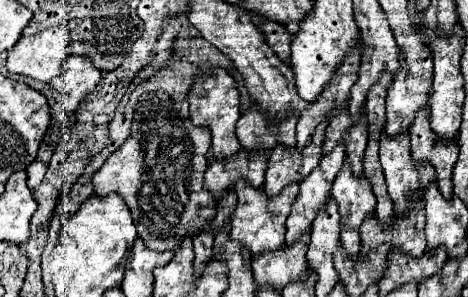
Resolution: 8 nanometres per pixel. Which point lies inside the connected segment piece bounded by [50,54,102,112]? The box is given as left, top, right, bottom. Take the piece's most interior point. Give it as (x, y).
(80, 76)

